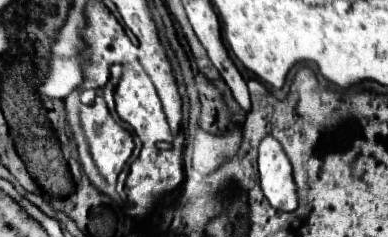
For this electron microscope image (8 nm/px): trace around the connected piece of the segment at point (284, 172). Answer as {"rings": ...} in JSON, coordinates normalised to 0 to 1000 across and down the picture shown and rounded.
{"rings":[[[680,578],[665,629],[670,781],[706,882],[763,890],[768,806],[753,738],[753,696],[727,612],[706,578]]]}

